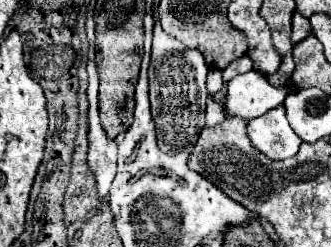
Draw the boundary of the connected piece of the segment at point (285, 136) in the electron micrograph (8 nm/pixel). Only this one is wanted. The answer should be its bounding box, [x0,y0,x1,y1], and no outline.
[247,105,303,159]

